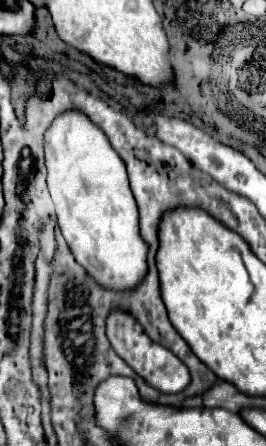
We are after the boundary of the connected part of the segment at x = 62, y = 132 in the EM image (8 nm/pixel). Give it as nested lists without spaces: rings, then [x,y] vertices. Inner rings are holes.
[[[77,110],[63,112],[57,116],[45,136],[45,158],[47,158],[47,184],[57,212],[57,224],[61,234],[71,248],[75,260],[87,270],[87,274],[103,288],[113,292],[133,292],[147,276],[147,254],[149,244],[139,232],[139,210],[129,188],[125,164],[119,154],[111,148],[107,136]]]

